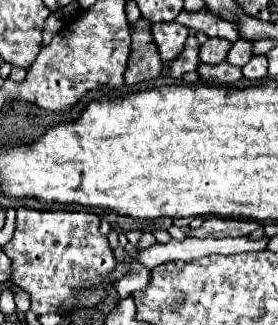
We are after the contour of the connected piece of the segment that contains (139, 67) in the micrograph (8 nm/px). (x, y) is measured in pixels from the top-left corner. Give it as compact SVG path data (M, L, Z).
M140 19L132 29L132 53L128 61L128 69L124 73L124 83L130 87L134 83L142 83L148 79L156 79L164 69L162 59L158 57L158 49L152 43L150 23Z

